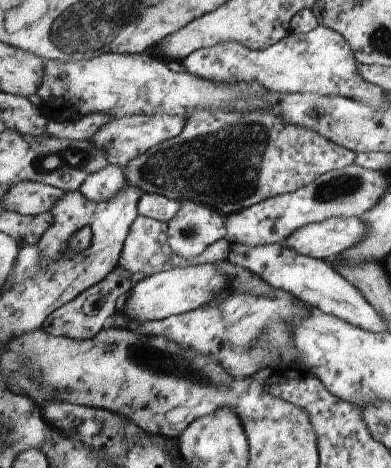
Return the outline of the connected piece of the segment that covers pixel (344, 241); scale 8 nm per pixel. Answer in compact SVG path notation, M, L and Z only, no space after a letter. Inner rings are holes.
M332 217L300 227L281 245L301 255L333 261L364 235L365 224L360 217Z

